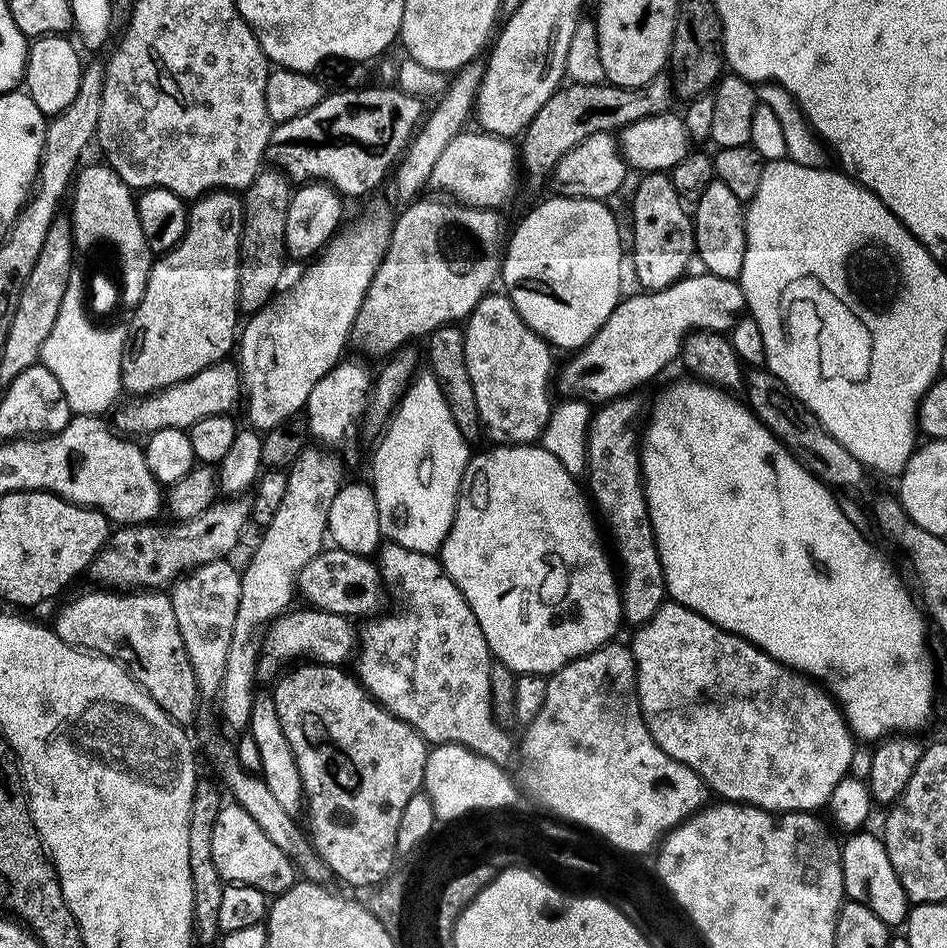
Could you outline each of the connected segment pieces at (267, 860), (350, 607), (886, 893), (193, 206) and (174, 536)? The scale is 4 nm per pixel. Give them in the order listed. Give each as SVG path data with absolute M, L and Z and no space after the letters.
M228 802L221 807L218 822L214 822L210 850L214 853L218 874L229 884L249 884L258 886L263 892L279 894L297 883L298 872L291 858L282 854L282 850L262 834L258 822L254 822L254 818L250 818L238 803Z
M335 546L325 547L301 570L298 592L308 599L305 601L311 607L349 618L371 617L383 609L380 607L384 604L384 596L386 600L386 589L379 567L369 557Z
M853 831L848 836L849 840L843 841L840 850L845 897L878 914L878 918L882 918L886 925L903 925L910 911L908 895L906 890L902 890L902 882L898 882L898 874L894 874L894 866L890 866L890 854L886 854L883 839L877 833L875 836L866 831Z
M213 190L205 192L203 196L193 199L188 209L188 225L182 234L182 238L175 244L169 252L157 255L152 261L150 278L146 282L146 290L142 298L132 309L132 321L126 327L126 339L124 342L124 353L120 363L120 383L125 393L133 397L151 396L154 392L161 392L171 384L178 383L179 380L190 378L202 370L206 370L212 364L221 363L228 351L233 351L238 340L238 324L236 328L236 316L238 317L238 305L240 302L240 283L238 282L238 270L240 269L240 235L244 225L244 202L235 191Z
M226 498L226 501L211 504L198 518L190 518L175 523L174 526L166 526L161 522L149 522L147 524L130 524L120 526L109 535L104 549L92 560L86 573L87 579L92 579L93 585L104 590L168 590L194 568L201 568L203 564L209 564L215 560L231 557L231 552L240 544L240 535L244 527L249 527L252 514L252 501L248 498Z

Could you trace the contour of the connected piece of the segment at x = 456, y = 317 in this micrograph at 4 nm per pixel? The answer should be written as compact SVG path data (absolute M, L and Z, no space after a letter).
M416 198L411 201L407 205L408 208L405 210L404 213L401 214L400 217L395 217L395 219L392 220L392 233L390 234L390 238L388 239L388 249L386 250L386 254L382 258L382 262L378 266L378 270L374 274L374 278L372 279L372 285L368 287L368 293L366 294L366 298L362 302L362 306L358 310L358 318L354 318L354 326L352 327L352 334L350 337L351 343L354 345L356 344L356 348L360 352L365 352L368 356L384 356L383 358L391 357L393 354L399 353L401 349L403 349L405 346L408 346L408 343L411 342L411 340L416 339L418 336L420 338L426 338L429 336L433 330L440 327L441 324L454 324L459 325L461 322L467 321L467 318L469 314L472 313L474 310L474 306L478 306L478 302L482 302L482 298L486 295L489 295L493 291L492 283L499 281L502 276L502 257L504 255L504 249L506 247L506 228L504 232L504 224L502 221L500 221L500 212L490 209L490 208L472 208L469 204L461 204L459 200L454 200L451 198L436 198L440 200L420 200L421 198Z

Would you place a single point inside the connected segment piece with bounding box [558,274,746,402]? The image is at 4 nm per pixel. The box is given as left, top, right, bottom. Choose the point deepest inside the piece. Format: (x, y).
(644, 333)

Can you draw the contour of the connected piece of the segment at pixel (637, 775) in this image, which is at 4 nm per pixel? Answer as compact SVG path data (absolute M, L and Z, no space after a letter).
M620 642L606 643L598 650L586 654L582 658L571 660L557 672L551 673L547 677L547 681L546 702L542 702L542 710L538 710L538 718L534 718L534 722L527 724L523 729L524 737L518 740L518 756L524 759L524 784L528 787L529 794L542 807L549 808L554 815L561 816L559 818L561 821L567 822L569 825L591 826L591 828L598 830L598 834L610 837L615 843L625 843L633 848L641 848L652 844L652 839L660 836L660 832L677 828L682 821L688 820L694 813L699 812L701 808L709 803L710 789L705 784L704 779L698 774L694 774L694 770L690 770L690 766L670 758L670 754L666 754L666 750L662 750L662 746L658 746L658 742L654 742L654 738L642 718L642 710L638 702L636 663L631 651L625 645L623 648Z

